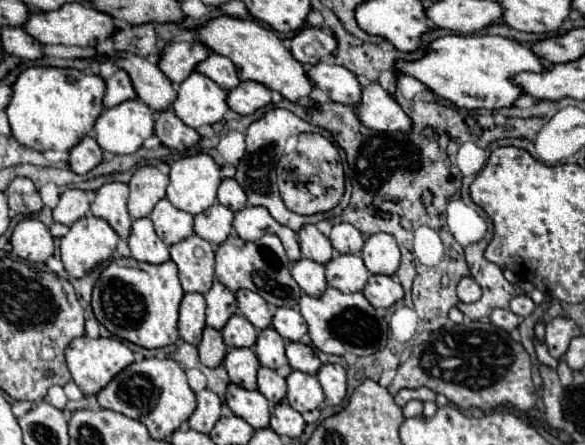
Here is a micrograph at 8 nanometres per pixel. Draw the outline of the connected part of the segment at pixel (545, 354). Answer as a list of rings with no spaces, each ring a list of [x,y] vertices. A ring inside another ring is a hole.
[[[535,338],[535,352],[537,352],[539,362],[543,362],[543,364],[547,364],[547,366],[551,366],[551,368],[555,368],[555,366],[557,366],[557,360],[549,354],[547,346],[545,346],[539,338]]]

